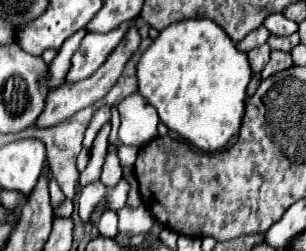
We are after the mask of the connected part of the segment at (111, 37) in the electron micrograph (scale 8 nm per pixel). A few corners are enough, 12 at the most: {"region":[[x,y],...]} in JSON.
{"region":[[139,17],[109,33],[87,33],[65,79],[93,75]]}

